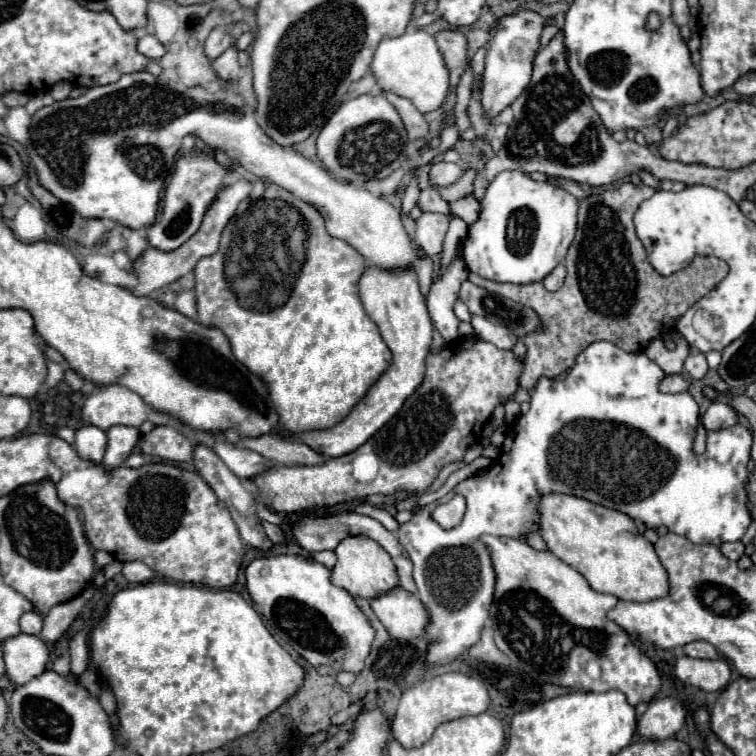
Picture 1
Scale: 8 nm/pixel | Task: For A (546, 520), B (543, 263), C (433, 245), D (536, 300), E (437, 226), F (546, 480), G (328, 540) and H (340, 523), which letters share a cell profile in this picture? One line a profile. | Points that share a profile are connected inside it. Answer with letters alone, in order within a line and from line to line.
A
B
C E
D
F
G H

